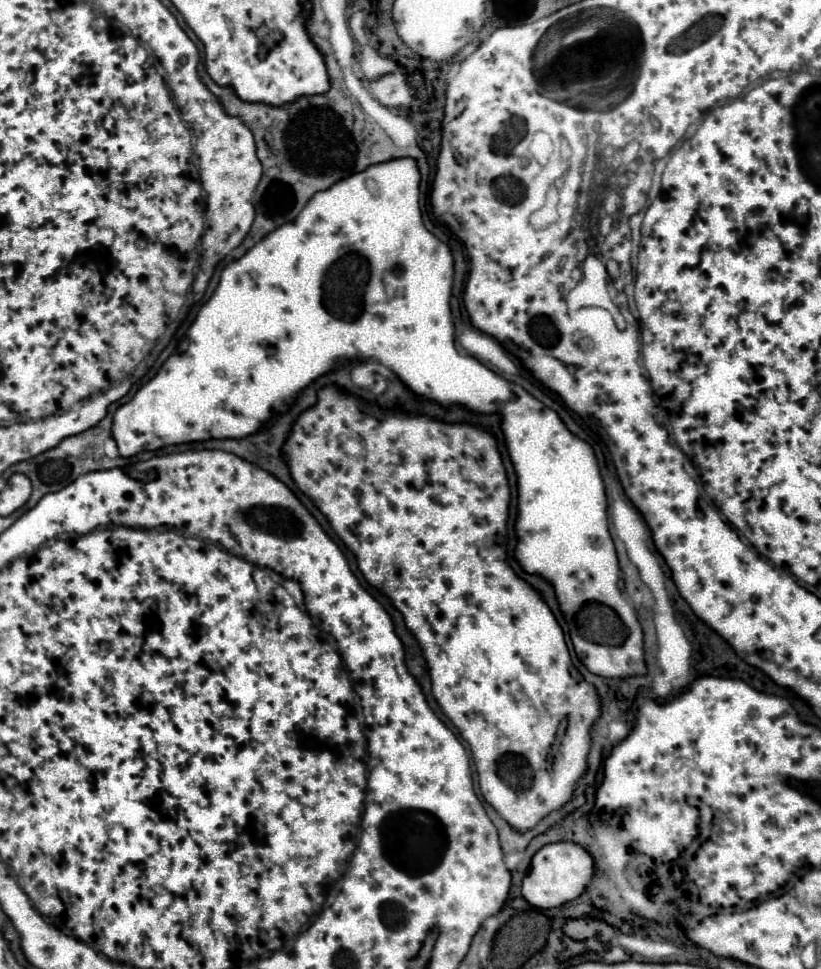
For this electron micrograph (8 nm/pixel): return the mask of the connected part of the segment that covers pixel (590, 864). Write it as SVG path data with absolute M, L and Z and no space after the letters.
M561 841L539 849L531 861L531 869L523 879L523 897L539 909L553 909L583 895L595 875L595 861L587 849L577 843Z

